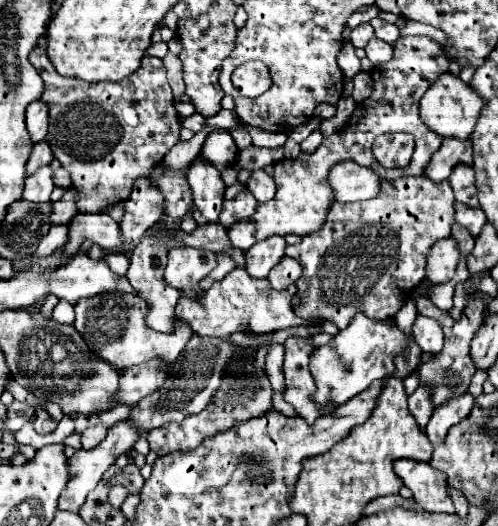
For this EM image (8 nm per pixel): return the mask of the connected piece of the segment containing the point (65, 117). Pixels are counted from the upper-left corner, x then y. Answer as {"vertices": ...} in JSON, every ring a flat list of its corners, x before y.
{"vertices":[[36,48,30,56,32,64,38,68,42,80,44,80,44,92,40,100,48,104,48,136,46,142,54,150,54,156,60,160,60,164,70,172,72,188,78,192,76,208,78,212,96,214,108,208,110,204,118,204,128,200,132,192,132,184,150,174,150,168,164,158,164,154,178,144,180,134,180,118,174,110,174,98,172,90,166,80,166,70,160,58,144,58,142,66,128,76,122,82,84,82,74,78,60,76,52,62,46,56,46,48]]}

